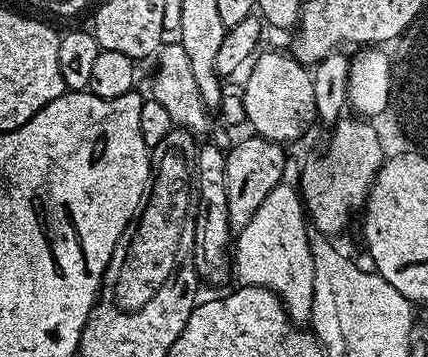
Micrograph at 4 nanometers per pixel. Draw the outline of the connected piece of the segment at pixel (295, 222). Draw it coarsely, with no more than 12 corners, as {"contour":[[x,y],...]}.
{"contour":[[280,184],[233,242],[233,274],[313,308],[305,207]]}

